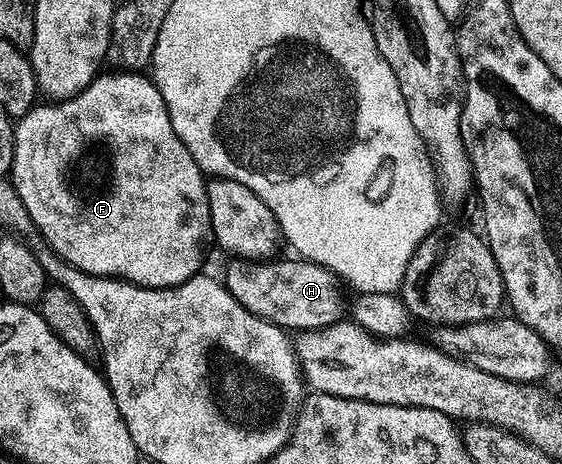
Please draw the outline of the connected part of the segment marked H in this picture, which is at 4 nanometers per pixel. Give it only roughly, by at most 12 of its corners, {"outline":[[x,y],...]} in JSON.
{"outline":[[297,256],[231,257],[226,291],[287,332],[341,319],[341,279]]}

